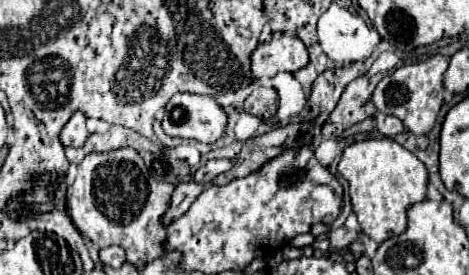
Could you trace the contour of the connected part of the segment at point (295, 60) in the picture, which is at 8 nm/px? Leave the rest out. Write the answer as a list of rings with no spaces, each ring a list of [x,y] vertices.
[[[281,35],[271,41],[259,43],[251,57],[251,79],[275,77],[281,71],[299,71],[309,63],[307,49],[301,39],[291,35]]]

